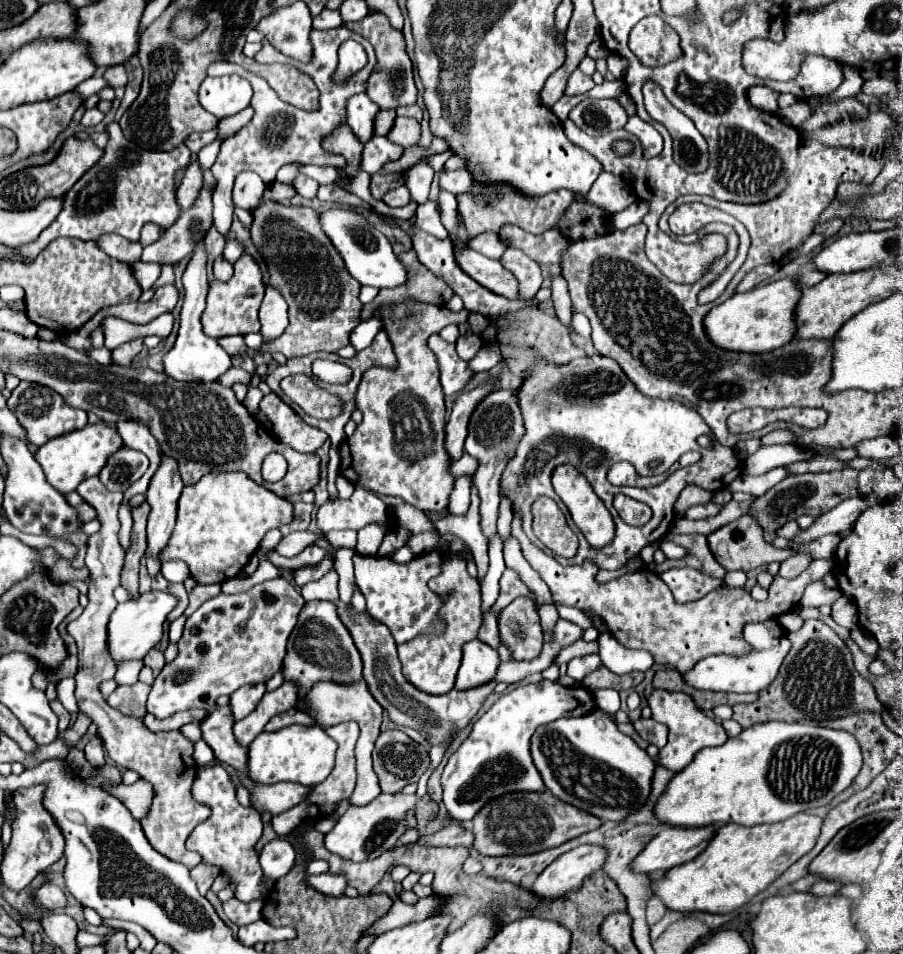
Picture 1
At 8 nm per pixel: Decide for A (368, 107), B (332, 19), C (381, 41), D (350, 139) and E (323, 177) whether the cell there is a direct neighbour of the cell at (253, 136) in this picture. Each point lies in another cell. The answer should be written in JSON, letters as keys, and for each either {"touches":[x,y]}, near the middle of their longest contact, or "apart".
{"A":{"touches":[347,99]},"B":{"touches":[327,29]},"C":{"touches":[372,47]},"D":{"touches":[331,153]},"E":{"touches":[321,166]}}

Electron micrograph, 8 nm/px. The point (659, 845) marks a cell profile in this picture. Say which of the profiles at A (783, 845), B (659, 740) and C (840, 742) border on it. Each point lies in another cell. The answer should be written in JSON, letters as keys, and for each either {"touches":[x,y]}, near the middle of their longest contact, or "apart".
{"A":{"touches":[697,855]},"B":"apart","C":{"touches":[697,828]}}

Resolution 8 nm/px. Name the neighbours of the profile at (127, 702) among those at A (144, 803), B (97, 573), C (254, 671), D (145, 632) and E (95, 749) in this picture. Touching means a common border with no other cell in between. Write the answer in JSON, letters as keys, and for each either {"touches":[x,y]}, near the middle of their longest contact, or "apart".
{"A":"apart","B":{"touches":[120,711]},"C":{"touches":[147,699]},"D":"apart","E":"apart"}

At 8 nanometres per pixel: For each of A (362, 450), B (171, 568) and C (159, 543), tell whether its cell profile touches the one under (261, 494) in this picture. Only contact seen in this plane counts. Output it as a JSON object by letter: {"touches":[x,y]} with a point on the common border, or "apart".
{"A":"apart","B":{"touches":[180,559]},"C":{"touches":[175,522]}}

